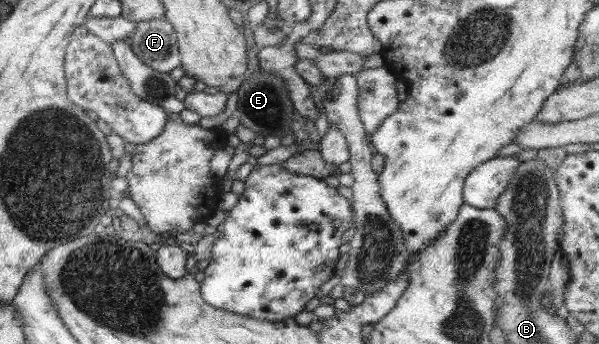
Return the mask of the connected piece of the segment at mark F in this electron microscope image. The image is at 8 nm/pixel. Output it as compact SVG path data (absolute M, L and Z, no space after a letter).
M164 17L134 25L131 48L141 63L161 73L180 66L176 33Z

